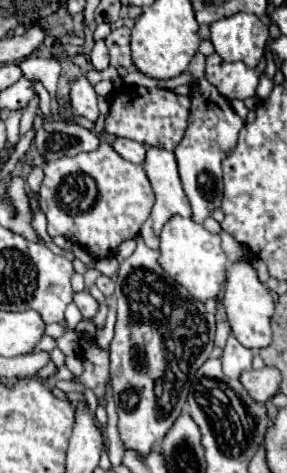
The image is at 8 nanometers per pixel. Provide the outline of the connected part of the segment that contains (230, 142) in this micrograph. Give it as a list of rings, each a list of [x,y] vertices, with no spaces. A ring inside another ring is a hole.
[[[196,52],[188,70],[198,78],[198,84],[194,84],[194,88],[192,88],[192,102],[194,102],[194,98],[202,96],[202,92],[204,92],[206,110],[198,110],[192,106],[186,134],[184,134],[182,142],[178,144],[178,148],[174,150],[178,168],[180,168],[182,186],[192,204],[194,222],[204,222],[212,210],[220,208],[220,202],[222,202],[222,168],[220,168],[220,164],[230,154],[230,150],[236,146],[238,132],[244,126],[244,120],[236,116],[236,112],[230,108],[228,100],[204,78],[204,60],[206,60],[204,54]]]

